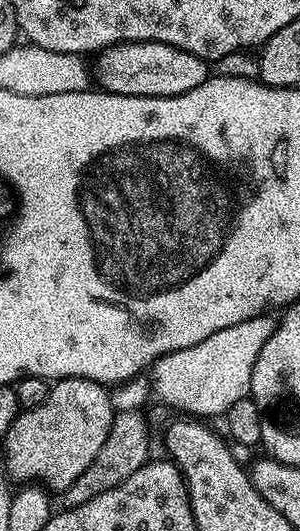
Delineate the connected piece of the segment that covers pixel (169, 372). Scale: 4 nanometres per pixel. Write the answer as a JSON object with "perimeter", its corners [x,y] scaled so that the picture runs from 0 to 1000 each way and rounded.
{"perimeter":[[[910,589],[857,591],[827,603],[800,603],[800,610],[773,610],[773,618],[733,618],[693,640],[667,640],[667,648],[640,648],[640,655],[613,655],[600,663],[560,663],[517,678],[513,687],[493,699],[493,714],[510,748],[543,757],[573,770],[607,770],[633,783],[657,783],[673,791],[703,791],[723,783],[750,782],[787,753],[823,748],[833,742],[833,718],[840,701],[853,693],[853,670],[867,670],[867,655],[893,648],[907,625],[920,625],[927,599]]]}

